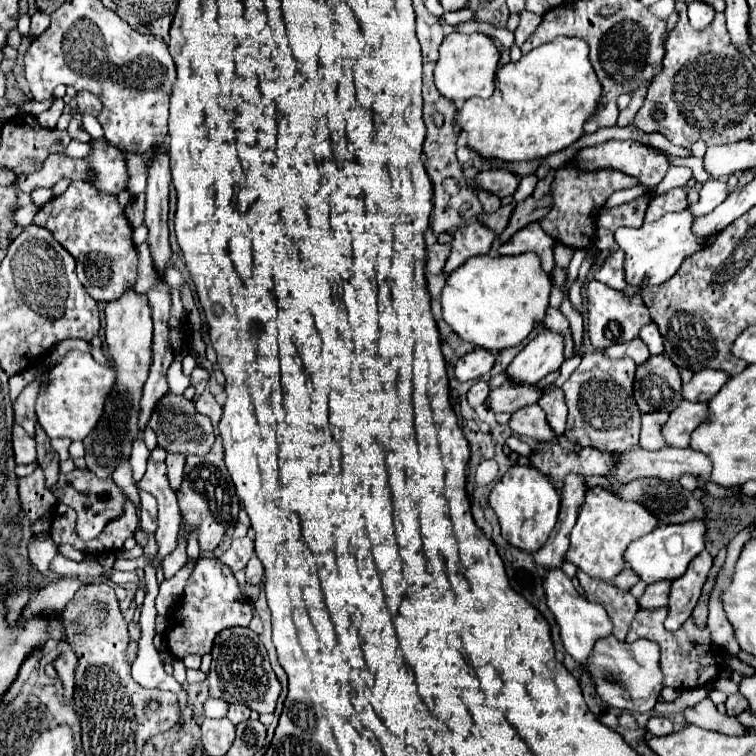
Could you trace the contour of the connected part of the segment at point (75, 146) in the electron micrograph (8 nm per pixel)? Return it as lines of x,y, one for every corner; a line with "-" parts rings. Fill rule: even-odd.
72,140
72,142
66,146
64,154
66,154
66,156
72,156
72,158
84,158
84,156
90,154
90,144
82,144
82,142
78,142
78,140

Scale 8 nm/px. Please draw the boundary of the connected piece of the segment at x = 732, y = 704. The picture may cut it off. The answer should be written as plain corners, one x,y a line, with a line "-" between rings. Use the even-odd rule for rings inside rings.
732,694
726,700
726,714
728,716
738,716
740,712
744,712
748,708
748,702
740,696
740,694

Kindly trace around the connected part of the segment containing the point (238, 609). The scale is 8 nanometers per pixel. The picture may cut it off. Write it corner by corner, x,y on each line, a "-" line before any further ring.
200,558
184,586
180,604
176,604
168,614
168,628
164,640
168,650
176,658
186,658
188,654
210,654
216,634
234,626
248,626
252,618
250,604
242,598
238,582
232,570
216,558

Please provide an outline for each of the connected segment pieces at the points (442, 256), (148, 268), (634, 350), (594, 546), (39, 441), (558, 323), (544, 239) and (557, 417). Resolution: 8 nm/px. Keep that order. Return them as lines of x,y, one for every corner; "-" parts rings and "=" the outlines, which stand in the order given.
434,244
428,248
428,260
426,260
426,270
432,272
432,274
442,274
442,268
444,268
444,262
450,254
450,246
448,244
=
148,244
138,246
138,280
136,280
136,292
146,294
150,286
158,282
158,274
154,270
154,262
150,256
=
634,338
632,342
624,342
624,344
616,344
616,346
608,346
604,350
610,358
632,358
636,364
644,364
650,358
648,346
644,346
644,342
640,342
640,338
=
590,488
586,494
586,502
578,512
576,526
570,534
570,548
566,552
566,562
572,562
576,568
586,572
592,578
600,578
610,582
616,574
624,570
624,550
628,544
658,526
658,520
644,510
644,506
636,502
624,502
604,488
=
36,426
36,450
38,450
38,464
46,474
46,488
54,486
58,480
58,454
50,446
50,438
=
548,308
542,326
564,336
564,356
570,358
574,354
574,342
572,342
572,332
570,332
568,318
558,308
=
532,222
520,232
516,232
508,242
500,244
498,254
514,256
514,254
524,254
524,252
534,252
540,258
542,268
546,272
552,272
554,268
552,248
554,248
554,240
540,228
538,222
=
552,388
550,392
544,392
542,398
538,400
538,404
546,412
546,418
548,418
550,426
554,428
554,432
558,436
562,436
564,434
564,426
566,426
566,414
568,414
562,390
560,388

